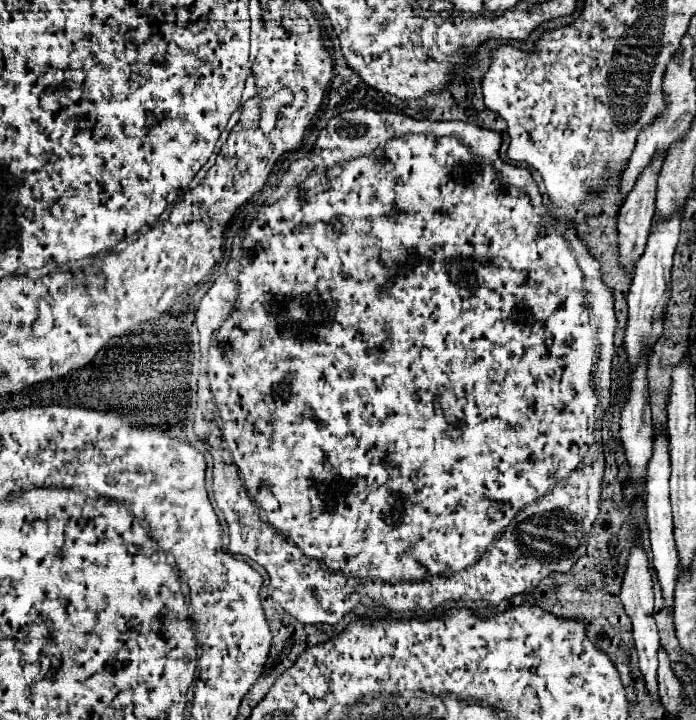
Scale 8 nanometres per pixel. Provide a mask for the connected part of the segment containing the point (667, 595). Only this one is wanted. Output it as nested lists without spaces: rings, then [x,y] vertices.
[[[664,434],[654,436],[654,454],[648,464],[648,492],[646,492],[646,510],[648,510],[648,528],[650,528],[650,542],[652,542],[652,566],[662,590],[662,598],[666,608],[672,612],[672,596],[676,586],[678,570],[678,552],[674,544],[672,534],[672,512],[670,512],[670,498],[668,498],[668,478],[670,478],[670,454],[668,454],[668,442]]]

